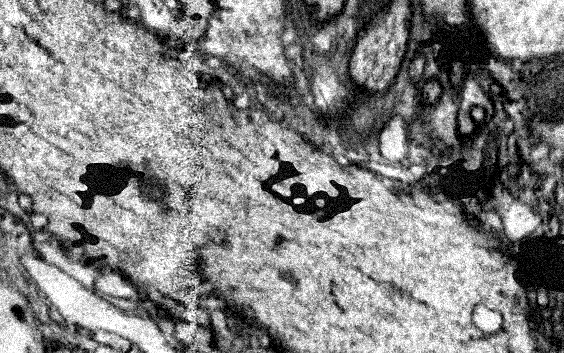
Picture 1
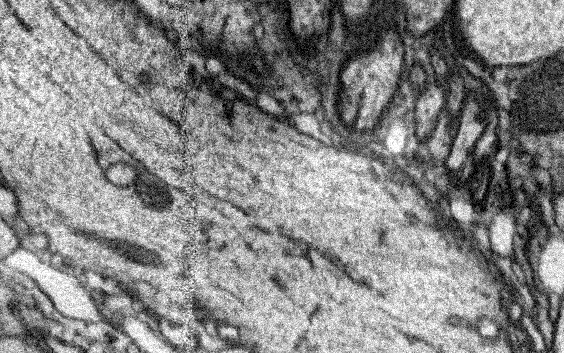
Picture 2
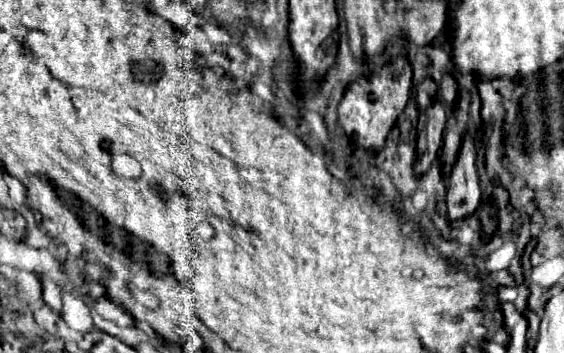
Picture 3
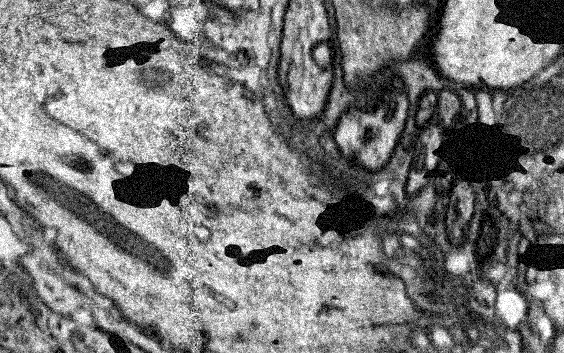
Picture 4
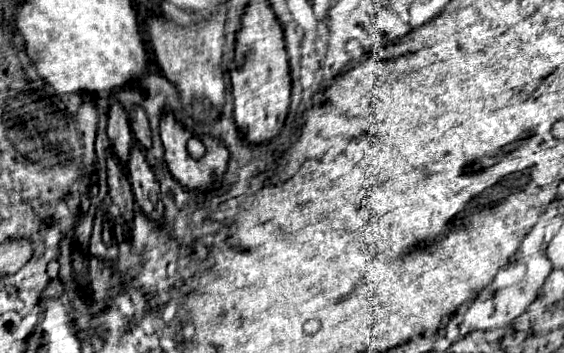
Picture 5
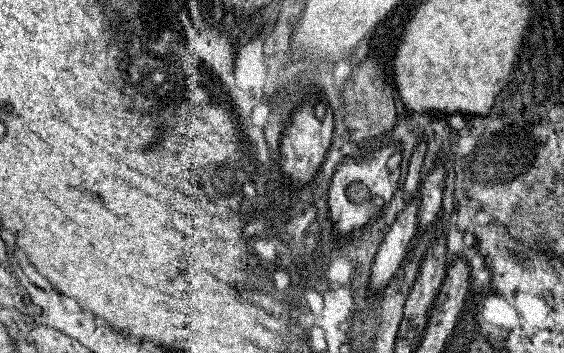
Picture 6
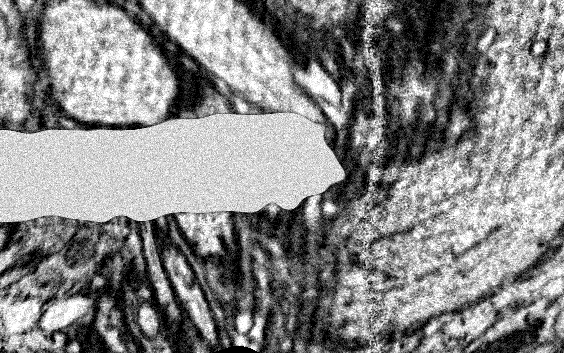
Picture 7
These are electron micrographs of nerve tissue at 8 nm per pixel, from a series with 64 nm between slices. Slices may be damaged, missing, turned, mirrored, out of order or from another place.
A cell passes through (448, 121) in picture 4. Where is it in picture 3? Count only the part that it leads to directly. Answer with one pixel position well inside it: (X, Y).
(450, 90)

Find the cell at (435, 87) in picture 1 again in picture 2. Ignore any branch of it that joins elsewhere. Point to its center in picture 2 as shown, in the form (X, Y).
(431, 101)

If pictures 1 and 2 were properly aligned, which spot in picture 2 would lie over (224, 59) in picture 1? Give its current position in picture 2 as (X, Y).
(215, 58)

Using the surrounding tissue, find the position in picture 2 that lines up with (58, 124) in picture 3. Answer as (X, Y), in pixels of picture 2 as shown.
(60, 135)

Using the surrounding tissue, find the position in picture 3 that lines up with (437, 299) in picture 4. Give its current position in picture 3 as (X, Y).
(431, 302)

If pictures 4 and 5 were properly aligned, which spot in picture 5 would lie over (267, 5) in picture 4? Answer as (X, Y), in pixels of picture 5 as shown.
(300, 5)

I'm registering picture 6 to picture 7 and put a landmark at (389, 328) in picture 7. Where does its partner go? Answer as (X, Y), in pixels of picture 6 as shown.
(172, 338)

